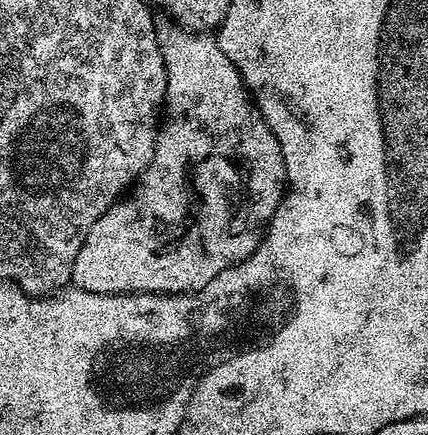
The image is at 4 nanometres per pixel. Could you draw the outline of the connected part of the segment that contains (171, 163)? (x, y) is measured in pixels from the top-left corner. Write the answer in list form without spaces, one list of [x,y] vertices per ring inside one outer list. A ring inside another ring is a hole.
[[[159,20],[158,45],[162,48],[162,58],[166,68],[166,100],[164,102],[164,120],[158,130],[158,142],[154,148],[154,158],[148,163],[142,176],[134,182],[132,191],[127,192],[105,215],[92,223],[92,227],[82,238],[80,255],[76,255],[72,285],[75,289],[92,291],[93,293],[193,293],[203,289],[210,281],[221,277],[226,269],[233,265],[239,265],[247,261],[256,251],[262,234],[266,232],[272,215],[278,210],[278,204],[282,201],[283,193],[287,192],[286,168],[284,167],[284,155],[280,151],[280,143],[276,135],[268,127],[268,123],[262,118],[261,111],[249,89],[242,82],[242,76],[237,67],[220,51],[217,40],[209,32],[191,31],[173,20]]]

